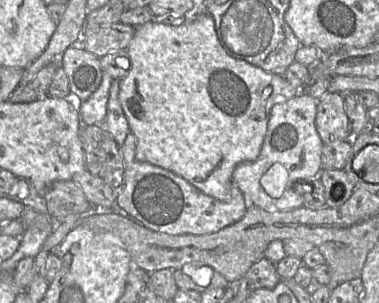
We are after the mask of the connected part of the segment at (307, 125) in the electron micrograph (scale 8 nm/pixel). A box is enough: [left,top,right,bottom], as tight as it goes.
[232,92,324,211]

